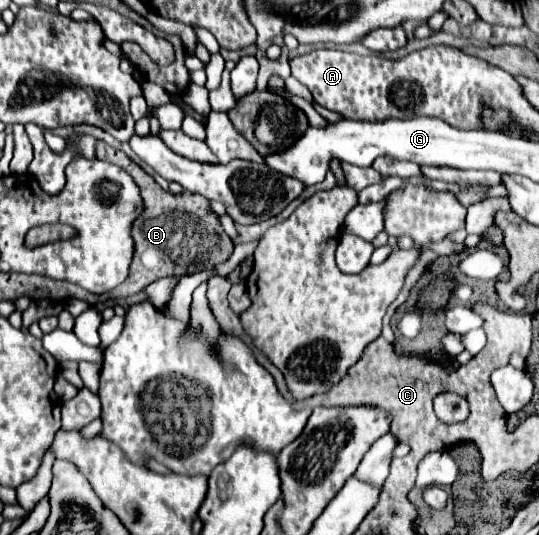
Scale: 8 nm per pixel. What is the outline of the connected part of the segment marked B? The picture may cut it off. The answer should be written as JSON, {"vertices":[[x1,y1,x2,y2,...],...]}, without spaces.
{"vertices":[[103,141,95,145,95,157,115,163,125,169,137,183,143,199,143,211,133,221,131,235,135,241,135,253,129,267,129,277,115,289,115,297,129,297,139,293,149,283,167,275,193,275,203,269,213,269,215,265,229,259,233,251,231,239,223,233,217,215,209,211,209,201,199,195,181,193,171,195,161,189,155,179,145,173,137,163,133,163,123,151,109,147]]}

